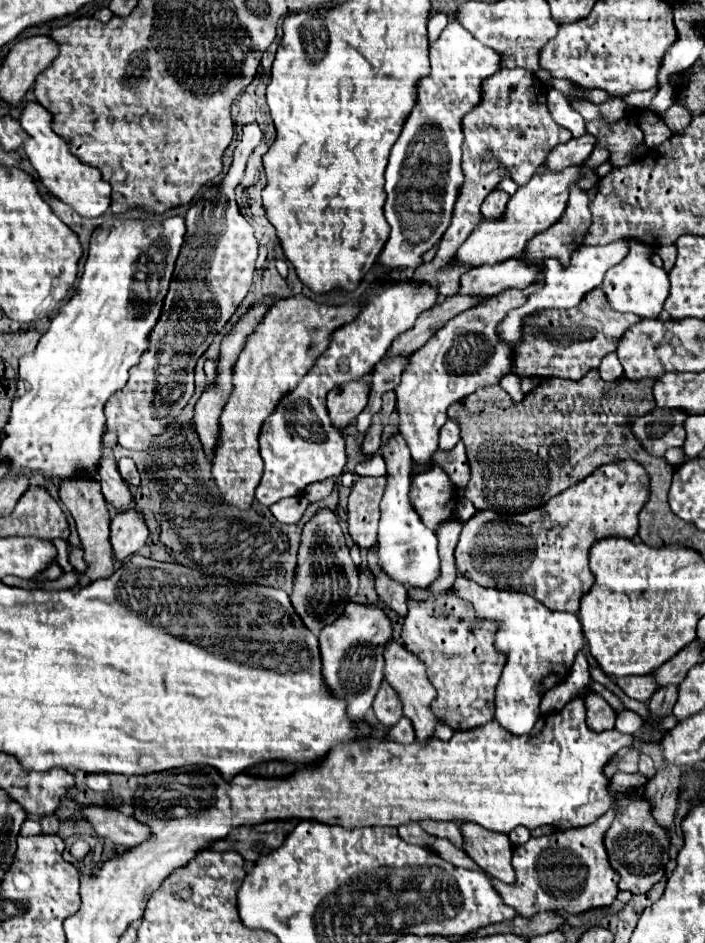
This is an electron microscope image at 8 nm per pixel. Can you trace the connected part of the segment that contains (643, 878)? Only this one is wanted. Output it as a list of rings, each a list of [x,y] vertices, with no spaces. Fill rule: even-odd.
[[[639,798],[633,804],[629,804],[629,808],[617,812],[617,818],[613,820],[611,828],[605,834],[605,848],[613,868],[619,870],[621,874],[619,888],[629,890],[633,894],[647,892],[655,882],[659,882],[669,862],[667,832],[661,826],[653,824],[649,806]]]

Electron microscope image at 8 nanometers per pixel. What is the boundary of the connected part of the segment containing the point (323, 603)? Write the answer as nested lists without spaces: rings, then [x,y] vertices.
[[[319,508],[309,522],[303,526],[299,556],[297,556],[297,576],[293,584],[291,604],[301,616],[303,624],[319,632],[325,624],[331,624],[357,594],[359,568],[351,560],[349,546],[345,544],[343,530],[339,526],[337,514],[331,508]]]

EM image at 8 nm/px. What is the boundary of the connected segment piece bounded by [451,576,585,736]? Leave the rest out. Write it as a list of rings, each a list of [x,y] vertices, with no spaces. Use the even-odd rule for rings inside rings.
[[[457,576],[451,594],[471,602],[479,620],[493,620],[499,624],[495,650],[507,656],[507,664],[503,666],[497,684],[495,718],[509,732],[517,736],[527,734],[541,716],[539,704],[543,696],[569,676],[577,652],[585,648],[585,636],[577,616],[569,612],[553,612],[525,592],[485,588],[463,576]]]

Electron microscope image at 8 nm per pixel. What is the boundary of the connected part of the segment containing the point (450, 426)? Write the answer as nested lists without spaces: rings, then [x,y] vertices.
[[[449,418],[449,420],[445,422],[445,426],[441,428],[441,432],[439,432],[439,446],[441,446],[443,450],[449,450],[449,448],[453,448],[453,444],[457,444],[459,440],[459,424],[457,424],[457,420]]]

